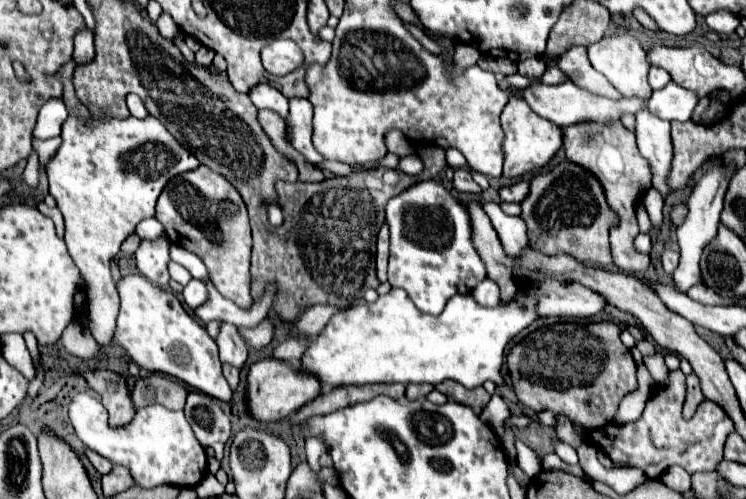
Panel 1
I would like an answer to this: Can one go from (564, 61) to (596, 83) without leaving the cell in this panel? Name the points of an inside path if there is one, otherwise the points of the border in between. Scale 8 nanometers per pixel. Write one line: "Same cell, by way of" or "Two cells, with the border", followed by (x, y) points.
Same cell, by way of (576, 67)

